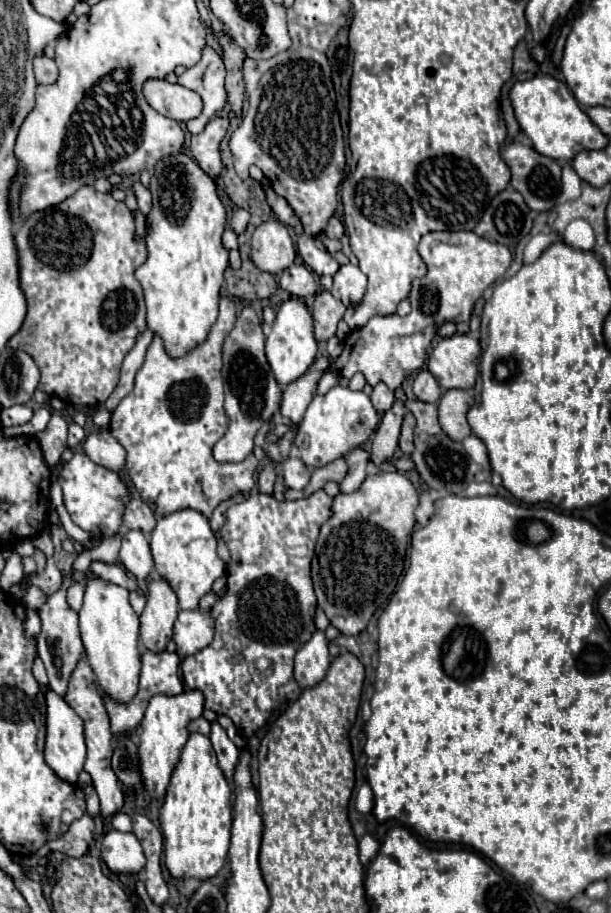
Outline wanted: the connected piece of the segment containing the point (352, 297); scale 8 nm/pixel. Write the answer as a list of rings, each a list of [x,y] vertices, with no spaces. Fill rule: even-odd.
[[[352,263],[342,265],[338,273],[334,275],[334,287],[332,295],[338,297],[346,307],[358,305],[366,293],[366,275]]]

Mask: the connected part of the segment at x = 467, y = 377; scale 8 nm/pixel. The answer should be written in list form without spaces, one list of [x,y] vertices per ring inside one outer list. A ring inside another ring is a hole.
[[[452,335],[440,339],[428,357],[428,371],[444,391],[470,389],[476,383],[480,341],[470,335]]]

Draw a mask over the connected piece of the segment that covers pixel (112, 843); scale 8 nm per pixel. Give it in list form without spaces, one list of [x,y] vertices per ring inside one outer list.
[[[116,829],[108,831],[102,841],[102,859],[112,873],[122,875],[136,875],[146,865],[142,845],[134,833],[120,833]]]

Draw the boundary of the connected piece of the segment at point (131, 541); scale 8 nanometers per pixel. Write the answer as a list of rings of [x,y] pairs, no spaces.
[[[126,531],[122,535],[122,547],[120,547],[120,561],[126,571],[130,571],[140,583],[148,581],[154,561],[150,555],[148,537],[138,531]]]

